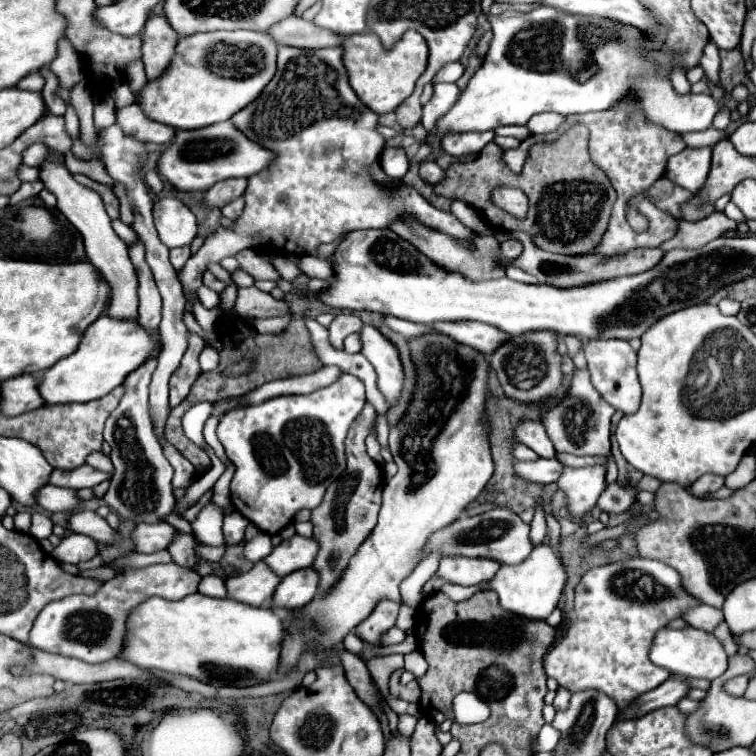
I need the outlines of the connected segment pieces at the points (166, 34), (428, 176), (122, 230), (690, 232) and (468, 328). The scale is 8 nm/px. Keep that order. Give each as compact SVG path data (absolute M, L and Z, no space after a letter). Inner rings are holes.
M151 15L147 19L143 29L143 65L151 81L169 67L169 59L173 59L177 41L179 33L171 29L165 17Z
M423 161L423 163L419 165L419 175L421 175L427 183L435 185L435 183L443 177L443 169L441 169L437 163L433 163L433 161Z
M113 219L111 221L111 225L113 225L113 229L115 229L115 233L125 241L125 243L133 243L135 239L137 239L137 233L131 229L131 227L127 227L127 225L123 225L119 219Z
M713 213L701 221L679 221L679 233L661 245L663 251L669 249L699 249L719 235L735 229L737 223L723 213Z
M441 321L433 323L431 327L443 335L449 335L457 343L469 345L485 355L491 355L509 337L493 325L485 325L481 321Z

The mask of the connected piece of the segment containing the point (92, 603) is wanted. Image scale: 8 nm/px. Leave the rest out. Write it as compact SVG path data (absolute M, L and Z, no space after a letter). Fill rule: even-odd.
M177 563L155 564L144 568L113 565L117 575L105 581L95 595L69 595L59 601L49 603L31 629L31 645L45 649L49 653L75 657L85 663L105 663L121 657L125 647L127 617L129 613L147 601L149 597L163 599L183 599L197 591L199 575Z

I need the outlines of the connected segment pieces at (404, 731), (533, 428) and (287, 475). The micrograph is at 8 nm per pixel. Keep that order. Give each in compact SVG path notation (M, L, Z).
M399 715L399 727L397 729L399 729L401 735L411 737L413 731L415 731L415 725L417 725L415 717L411 717L411 715Z
M521 419L515 427L515 439L531 447L539 457L555 457L553 443L549 441L543 425L533 419Z
M341 375L339 381L317 389L309 395L281 395L259 405L233 409L223 415L217 437L229 461L237 467L231 481L231 503L249 519L259 531L275 535L289 523L301 509L315 509L325 495L325 489L345 471L345 438L353 419L365 405L365 385L353 375Z

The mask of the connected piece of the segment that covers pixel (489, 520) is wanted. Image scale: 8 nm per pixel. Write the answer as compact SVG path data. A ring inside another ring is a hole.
M491 509L487 513L475 515L475 517L459 517L453 521L453 525L447 525L445 529L433 533L425 545L425 557L431 553L439 553L439 557L485 557L493 559L505 565L517 565L529 557L533 551L533 545L529 541L529 525L521 521L519 515L515 515L511 509Z

